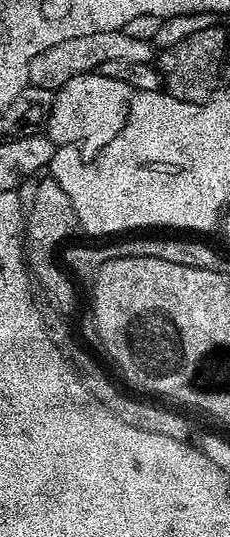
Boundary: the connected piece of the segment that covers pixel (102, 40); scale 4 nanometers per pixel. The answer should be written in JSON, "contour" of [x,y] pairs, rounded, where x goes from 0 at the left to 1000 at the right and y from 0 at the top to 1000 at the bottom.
{"contour":[[[543,56],[383,61],[374,69],[313,69],[304,76],[226,84],[226,91],[191,91],[191,99],[157,99],[157,106],[139,106],[139,121],[122,121],[122,143],[135,162],[248,171],[257,162],[313,151],[313,143],[387,140],[522,114],[648,117],[674,102],[678,88],[657,74],[557,69]]]}

